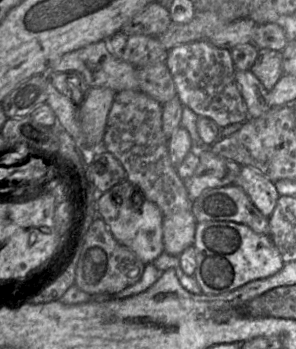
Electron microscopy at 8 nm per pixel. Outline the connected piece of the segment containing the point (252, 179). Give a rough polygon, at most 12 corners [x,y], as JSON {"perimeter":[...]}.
{"perimeter":[[242,166],[231,185],[240,187],[267,217],[280,197],[274,182]]}

